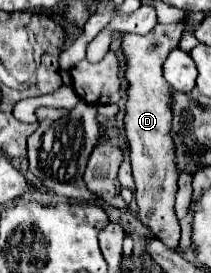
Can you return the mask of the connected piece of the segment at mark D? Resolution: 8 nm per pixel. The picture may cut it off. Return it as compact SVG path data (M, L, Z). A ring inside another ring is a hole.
M155 25L155 29L147 35L125 35L123 37L123 53L127 57L127 115L125 129L127 141L131 147L131 165L133 179L137 185L135 199L139 205L139 219L171 249L179 243L179 221L175 217L175 193L177 193L177 171L173 163L173 143L171 143L171 109L169 109L169 93L171 85L163 77L163 63L171 49L179 45L183 35L183 25Z

